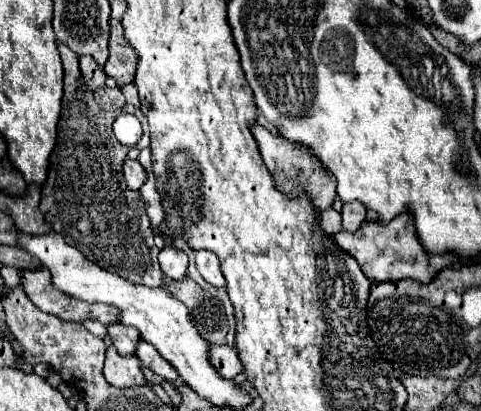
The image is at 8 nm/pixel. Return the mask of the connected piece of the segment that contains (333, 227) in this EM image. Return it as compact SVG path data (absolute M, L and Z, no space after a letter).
M326 209L318 215L318 225L322 227L324 233L328 235L334 235L342 229L342 221L340 221L340 213L334 211L334 209Z

